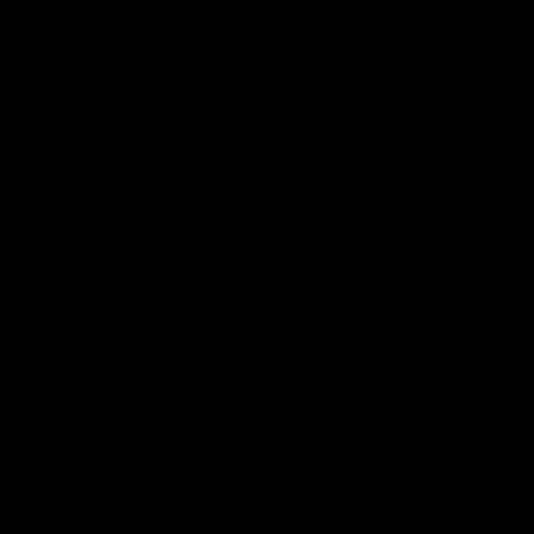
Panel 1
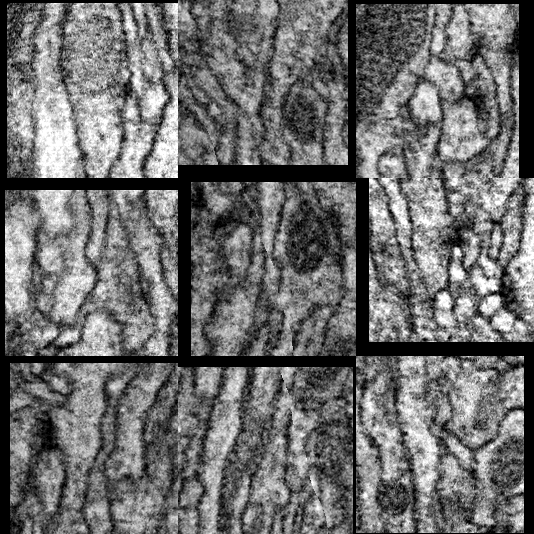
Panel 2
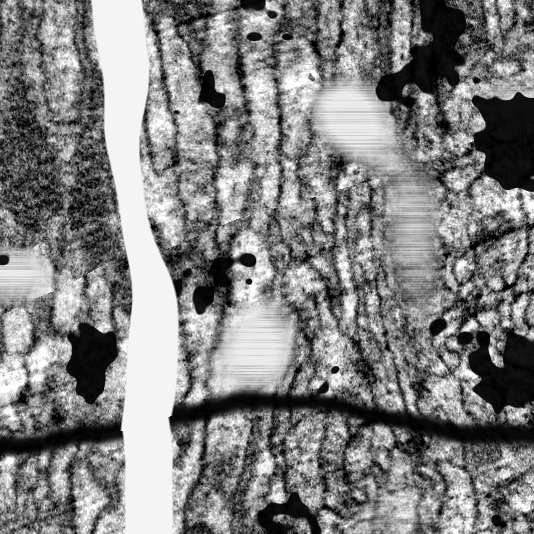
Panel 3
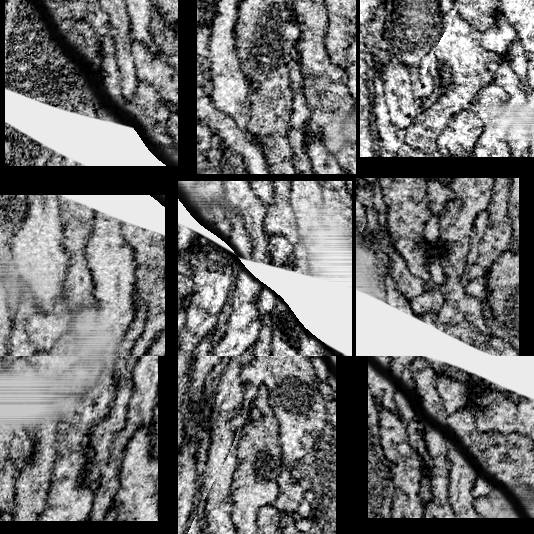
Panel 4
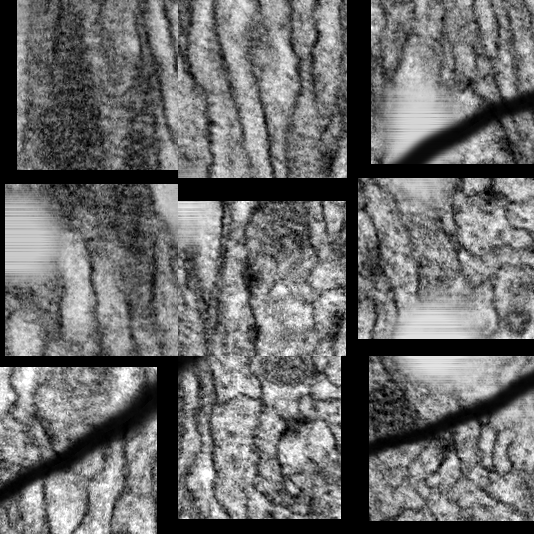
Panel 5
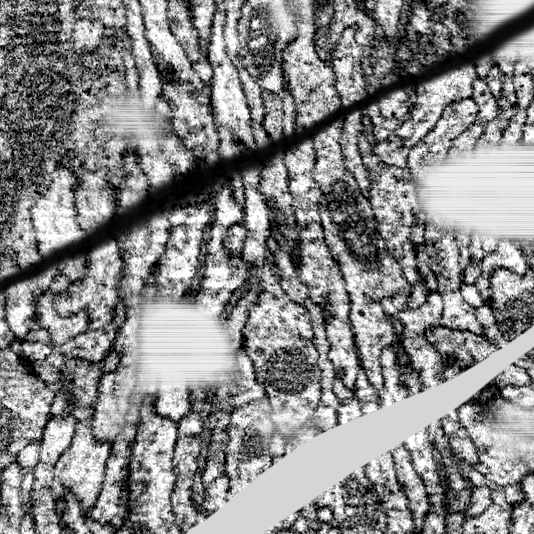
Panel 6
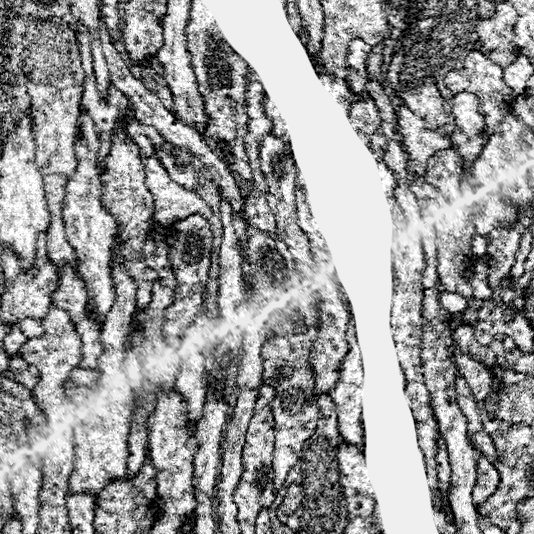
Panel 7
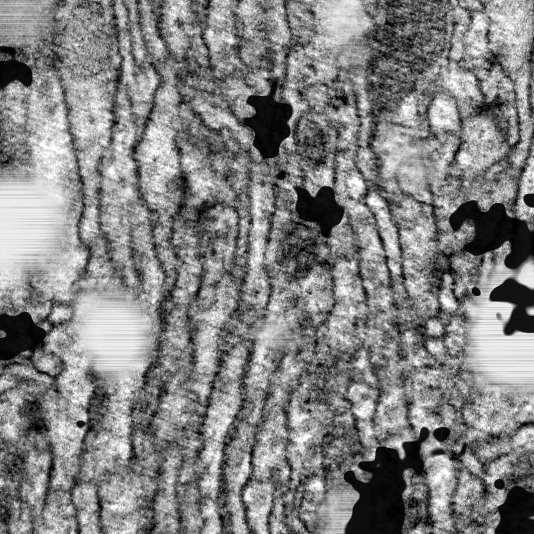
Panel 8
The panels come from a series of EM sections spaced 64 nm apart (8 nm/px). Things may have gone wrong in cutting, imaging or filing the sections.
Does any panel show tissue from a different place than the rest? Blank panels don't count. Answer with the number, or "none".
none

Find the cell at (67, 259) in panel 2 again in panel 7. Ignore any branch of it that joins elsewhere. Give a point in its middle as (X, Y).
(27, 295)

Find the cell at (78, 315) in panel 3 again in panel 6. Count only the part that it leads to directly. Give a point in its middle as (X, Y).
(59, 236)

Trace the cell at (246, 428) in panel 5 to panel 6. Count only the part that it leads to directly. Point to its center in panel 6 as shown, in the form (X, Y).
(249, 465)

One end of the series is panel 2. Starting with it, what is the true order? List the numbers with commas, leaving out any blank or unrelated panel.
2, 8, 7, 4, 6, 5, 3

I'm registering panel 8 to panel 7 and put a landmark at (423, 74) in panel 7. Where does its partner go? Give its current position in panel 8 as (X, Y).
(404, 78)

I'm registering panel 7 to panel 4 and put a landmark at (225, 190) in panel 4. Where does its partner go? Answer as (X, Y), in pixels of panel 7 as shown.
(214, 190)

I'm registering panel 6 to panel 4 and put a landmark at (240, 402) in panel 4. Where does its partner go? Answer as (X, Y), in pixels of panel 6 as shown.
(245, 350)

